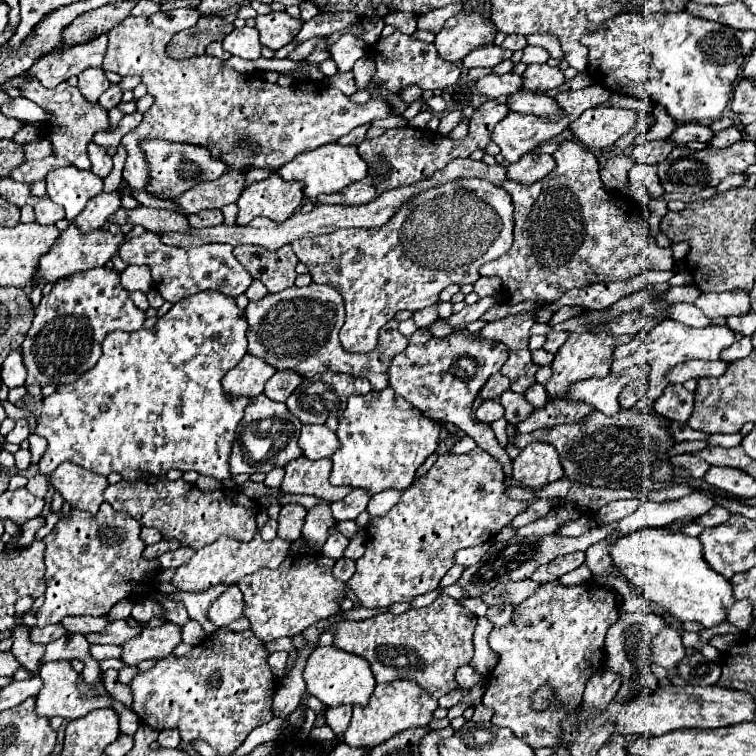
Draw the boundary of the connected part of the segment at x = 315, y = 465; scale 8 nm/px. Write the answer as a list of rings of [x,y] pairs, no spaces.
[[[298,457],[284,467],[286,475],[280,483],[280,491],[286,495],[314,495],[328,503],[344,499],[352,489],[334,487],[328,481],[328,473],[332,471],[330,459],[310,461],[306,457]]]

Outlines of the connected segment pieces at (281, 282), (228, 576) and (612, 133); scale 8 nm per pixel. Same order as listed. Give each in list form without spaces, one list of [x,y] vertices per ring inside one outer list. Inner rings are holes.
[[[238,245],[234,247],[234,257],[254,279],[262,281],[270,293],[278,293],[294,285],[294,267],[298,263],[298,257],[294,255],[290,245],[276,249],[276,253],[260,249],[256,245]]]
[[[256,525],[256,535],[252,537],[252,539],[246,539],[246,541],[240,541],[240,539],[232,539],[232,537],[228,537],[228,535],[222,535],[222,537],[218,537],[214,543],[208,543],[208,545],[202,545],[202,547],[192,547],[195,550],[194,557],[188,561],[188,563],[184,563],[182,567],[178,567],[176,569],[176,575],[174,575],[174,585],[180,589],[180,591],[194,591],[194,593],[198,593],[198,591],[204,591],[204,589],[210,589],[210,587],[214,587],[214,585],[220,585],[220,583],[228,583],[228,585],[232,585],[232,583],[236,583],[240,577],[244,577],[244,575],[248,575],[248,573],[254,573],[254,571],[258,571],[258,569],[262,569],[262,567],[268,567],[268,569],[278,569],[278,565],[286,559],[286,555],[290,553],[290,541],[284,541],[284,539],[280,539],[280,537],[276,537],[276,539],[272,539],[272,541],[262,541],[262,537],[257,531]]]
[[[594,107],[584,111],[568,129],[582,145],[602,149],[614,145],[622,135],[626,135],[636,125],[636,119],[636,111],[630,109]]]

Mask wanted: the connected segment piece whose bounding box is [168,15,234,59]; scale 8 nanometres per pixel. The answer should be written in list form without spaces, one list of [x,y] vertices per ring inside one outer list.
[[[220,15],[200,17],[192,29],[176,33],[168,43],[168,55],[174,59],[188,59],[202,55],[206,45],[212,41],[222,41],[228,33],[232,33],[234,25],[228,23]]]

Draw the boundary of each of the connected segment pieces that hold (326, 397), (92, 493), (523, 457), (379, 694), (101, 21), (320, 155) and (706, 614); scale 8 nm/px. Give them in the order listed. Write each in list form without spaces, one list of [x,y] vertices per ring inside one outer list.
[[[320,373],[316,377],[304,379],[294,389],[294,393],[286,399],[286,407],[296,419],[300,419],[300,423],[318,423],[318,425],[322,425],[330,415],[334,415],[334,417],[342,415],[342,411],[346,409],[346,399],[350,395],[354,395],[354,393],[364,395],[368,391],[372,391],[368,379],[352,377],[352,375],[338,375],[338,373]]]
[[[60,463],[56,471],[50,475],[52,487],[74,507],[80,511],[88,511],[92,515],[98,513],[104,489],[108,487],[106,477],[80,469],[74,463]]]
[[[532,443],[522,449],[514,463],[514,481],[528,489],[542,489],[544,485],[564,477],[556,449],[548,443]]]
[[[396,679],[390,683],[378,683],[366,707],[360,707],[360,705],[352,707],[354,711],[352,711],[350,725],[344,733],[344,741],[348,745],[362,745],[372,749],[380,745],[380,741],[386,741],[388,737],[404,729],[426,727],[432,721],[432,713],[436,707],[438,707],[438,701],[428,697],[428,693],[424,693],[424,689],[416,681]]]
[[[120,1],[80,15],[76,21],[72,21],[72,25],[68,25],[68,29],[64,29],[64,45],[78,45],[96,35],[108,33],[120,23],[120,19],[124,21],[130,15],[136,3],[138,1]]]
[[[328,143],[312,151],[302,151],[290,163],[278,169],[278,175],[284,181],[304,181],[306,185],[304,195],[310,199],[316,199],[320,193],[336,193],[346,185],[364,179],[366,173],[368,173],[368,165],[364,165],[364,161],[360,159],[356,145],[340,145],[340,143]]]
[[[642,527],[614,541],[608,551],[620,573],[632,585],[640,587],[652,603],[670,611],[676,619],[698,621],[704,627],[714,627],[726,621],[728,607],[734,603],[732,585],[708,567],[698,537],[668,527]]]

